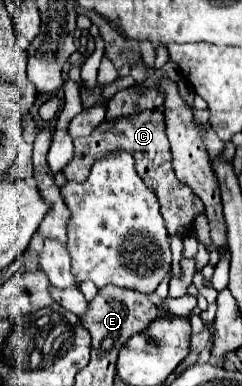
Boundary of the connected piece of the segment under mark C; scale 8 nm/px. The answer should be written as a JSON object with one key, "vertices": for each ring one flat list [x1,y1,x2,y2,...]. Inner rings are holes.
{"vertices":[[143,110,135,116,119,118,113,124,103,122,103,124,99,124,99,128,91,136,77,138,77,140,73,140,73,144,75,144,75,156,63,168,63,172,69,180,75,180,75,182,83,182,89,176,91,166,97,160,103,160,105,156,109,156,111,152,115,152,115,150,129,152,135,158,137,174,147,184,147,188,155,192,155,196,159,200,161,216,165,220,165,228,167,228,169,236,181,236,183,238,187,234,191,234,195,218,205,212,201,198,195,196,189,186,179,182,175,172,173,172,171,148,169,148,169,140,167,140,167,134,165,134,165,116,163,116,163,112]]}

